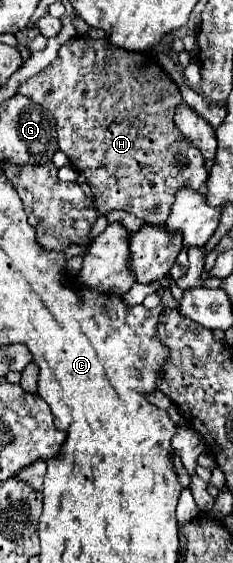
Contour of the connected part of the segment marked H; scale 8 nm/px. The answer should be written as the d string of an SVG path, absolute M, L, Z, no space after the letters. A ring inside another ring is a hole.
M73 37L59 49L57 59L35 77L21 83L17 87L17 93L29 97L31 101L53 113L57 121L59 149L69 157L67 159L61 151L55 153L53 165L61 169L71 163L73 169L85 175L87 183L95 187L93 199L101 215L107 215L115 209L123 209L127 213L137 215L145 223L165 223L175 201L175 193L183 187L199 191L201 185L207 181L203 155L191 141L187 141L187 137L183 137L183 133L179 133L173 123L175 109L183 103L181 93L153 55L145 57L145 53L129 53L123 49L115 49L109 47L103 39L95 41ZM179 153L189 157L189 165L177 165L175 155ZM155 205L159 205L159 213L151 213Z

